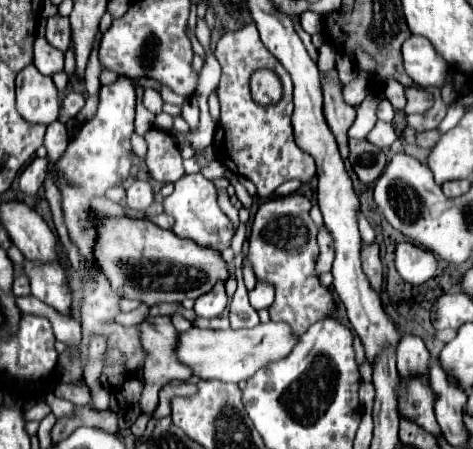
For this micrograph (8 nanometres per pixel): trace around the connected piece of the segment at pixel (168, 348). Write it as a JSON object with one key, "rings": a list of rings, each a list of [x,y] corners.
{"rings":[[[148,316],[142,322],[142,346],[148,352],[144,366],[144,389],[138,404],[142,412],[153,414],[159,404],[159,391],[170,380],[188,380],[192,370],[178,360],[178,336],[180,332],[174,328],[170,316]]]}

